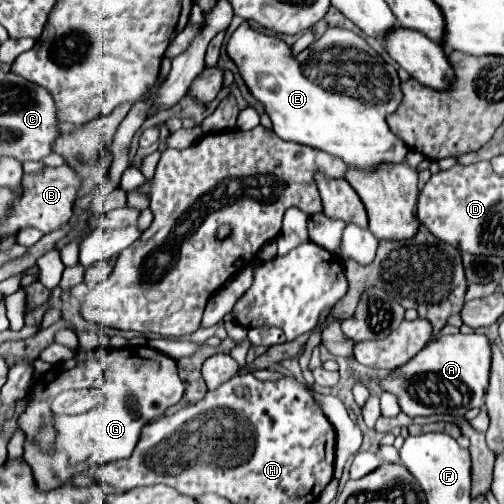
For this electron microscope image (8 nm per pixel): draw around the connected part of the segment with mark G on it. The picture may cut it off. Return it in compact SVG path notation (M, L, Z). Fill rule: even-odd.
M68 328L58 330L54 334L54 342L76 350L76 356L68 362L52 366L40 376L40 380L34 384L32 402L18 418L18 426L26 432L24 460L31 467L32 476L36 478L36 486L40 486L40 490L60 488L72 476L88 472L88 468L130 458L142 426L148 424L152 418L160 418L164 410L172 404L178 404L184 394L184 382L178 378L176 362L152 348L130 346L130 350L96 348L92 352L84 352L78 348L76 334ZM74 388L100 388L106 400L86 414L52 414L50 398L54 398L62 390ZM50 422L56 429L56 440L52 451L47 453L38 447L35 439L40 428ZM80 462L86 462L88 466L76 466Z

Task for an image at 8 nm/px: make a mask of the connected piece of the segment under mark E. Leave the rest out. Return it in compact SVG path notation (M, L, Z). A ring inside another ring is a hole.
M242 22L230 36L226 52L238 66L250 94L264 104L264 110L274 124L274 132L280 138L324 150L342 158L348 166L366 170L372 170L382 162L404 162L408 146L404 146L404 142L400 142L400 138L396 138L386 124L386 116L402 102L396 68L384 62L380 54L366 44L364 38L344 28L328 28L316 44L320 46L310 46L302 54L294 56L282 38L256 32L246 22Z

